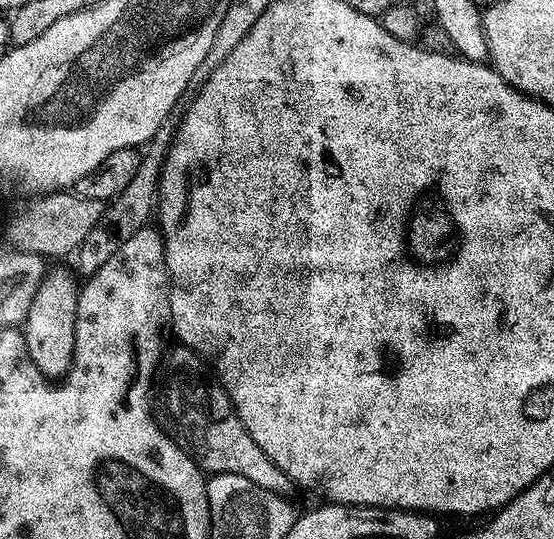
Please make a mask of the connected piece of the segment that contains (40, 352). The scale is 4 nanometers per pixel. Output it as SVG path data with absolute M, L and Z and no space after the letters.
M50 269L31 300L31 308L23 323L25 347L39 372L50 380L62 379L73 364L75 320L79 282L69 270Z

